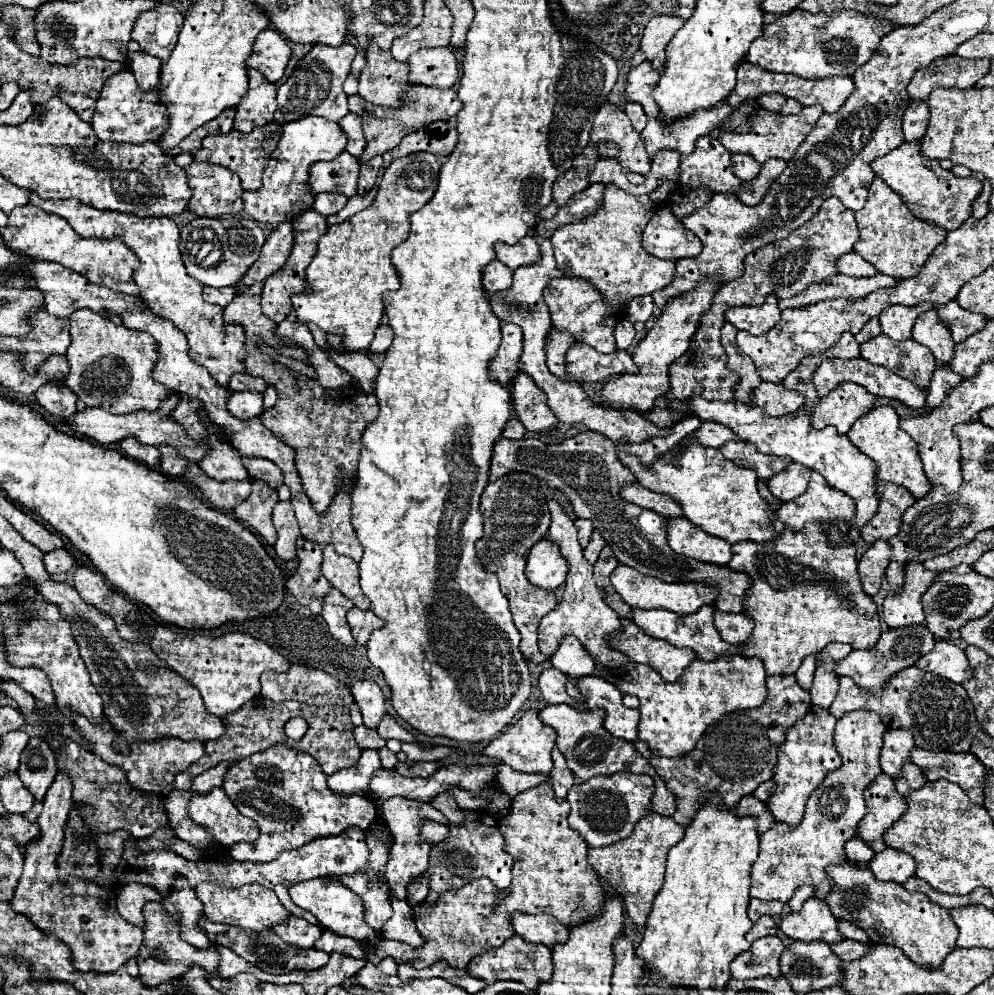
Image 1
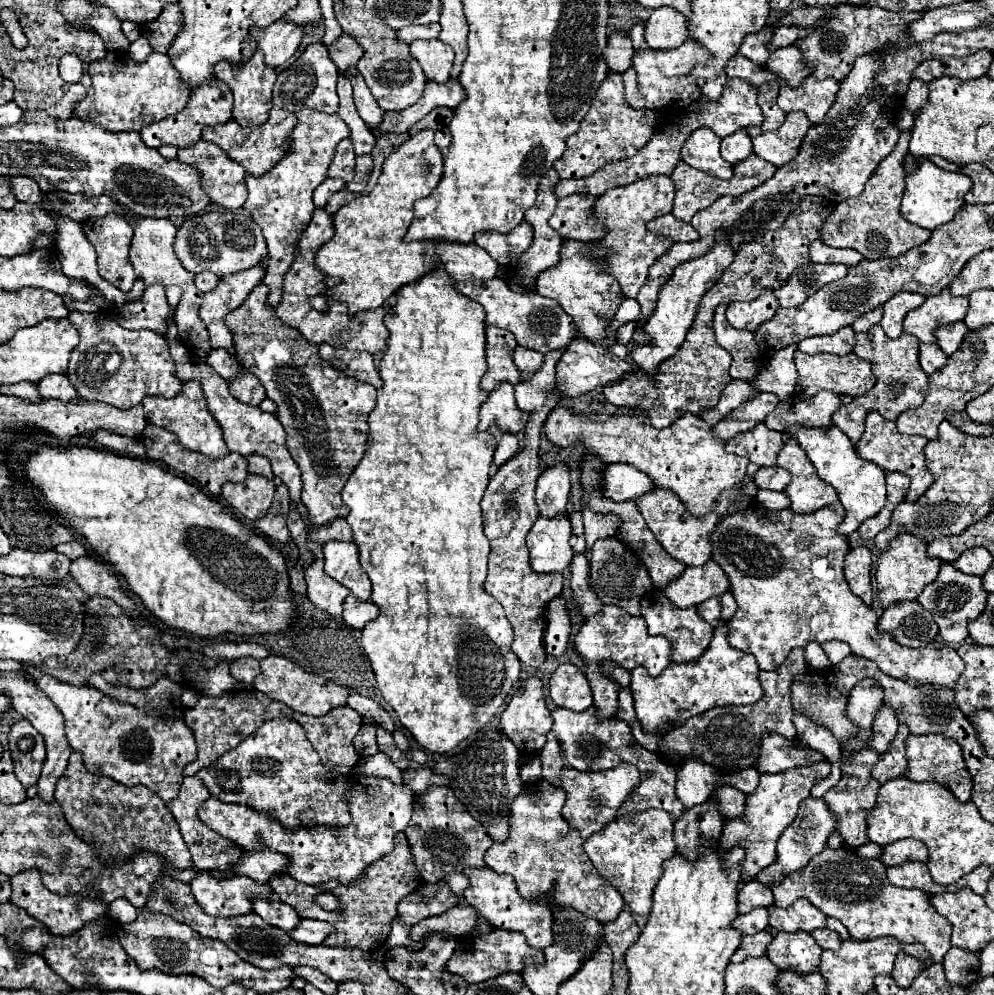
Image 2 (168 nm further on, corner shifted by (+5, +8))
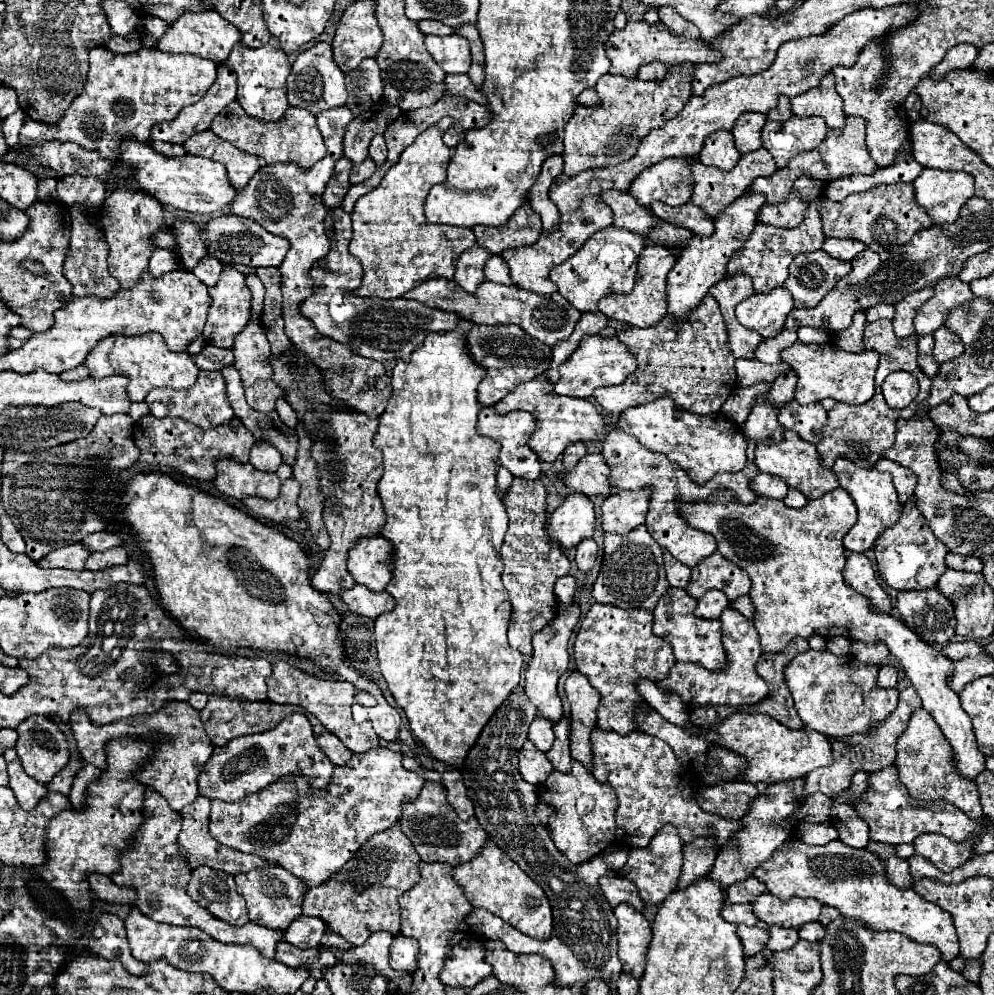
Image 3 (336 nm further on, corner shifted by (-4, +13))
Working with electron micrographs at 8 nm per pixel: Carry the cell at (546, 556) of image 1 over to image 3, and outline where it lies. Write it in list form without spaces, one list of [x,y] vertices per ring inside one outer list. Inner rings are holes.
[[[570,493],[546,525],[550,539],[560,547],[576,547],[580,541],[590,539],[594,535],[594,529],[594,503],[582,493]]]

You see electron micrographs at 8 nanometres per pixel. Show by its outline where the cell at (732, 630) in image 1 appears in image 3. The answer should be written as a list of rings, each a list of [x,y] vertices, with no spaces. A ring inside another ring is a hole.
[[[710,589],[706,591],[700,599],[698,599],[698,607],[694,611],[694,615],[702,617],[702,619],[718,619],[720,613],[728,607],[728,599],[722,591],[718,589]]]

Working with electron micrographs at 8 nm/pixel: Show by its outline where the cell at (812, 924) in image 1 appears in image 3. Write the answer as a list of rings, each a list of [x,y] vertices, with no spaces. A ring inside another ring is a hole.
[[[762,893],[758,899],[752,901],[752,907],[754,915],[758,915],[758,919],[766,925],[800,929],[808,921],[818,921],[822,903],[802,897],[790,897],[788,901],[782,901],[770,893]]]

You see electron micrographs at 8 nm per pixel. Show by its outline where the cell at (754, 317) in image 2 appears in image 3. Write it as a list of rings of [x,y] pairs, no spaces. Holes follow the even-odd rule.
[[[784,287],[772,289],[770,293],[756,293],[736,307],[738,321],[758,331],[764,339],[776,337],[786,323],[788,313],[794,309],[792,295]]]

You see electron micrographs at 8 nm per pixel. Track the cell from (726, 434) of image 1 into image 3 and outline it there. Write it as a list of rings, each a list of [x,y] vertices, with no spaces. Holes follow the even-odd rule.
[[[794,369],[784,371],[784,375],[778,375],[778,379],[772,383],[772,389],[768,395],[758,397],[758,401],[770,401],[770,403],[786,403],[794,399],[794,387],[796,387],[798,375]]]

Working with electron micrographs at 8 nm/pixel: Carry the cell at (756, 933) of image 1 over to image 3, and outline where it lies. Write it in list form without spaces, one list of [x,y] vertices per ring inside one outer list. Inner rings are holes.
[[[724,903],[720,915],[722,915],[722,919],[726,919],[726,921],[730,921],[734,925],[740,925],[740,923],[756,925],[758,923],[756,915],[752,913],[750,903],[748,905],[730,905],[730,903]]]

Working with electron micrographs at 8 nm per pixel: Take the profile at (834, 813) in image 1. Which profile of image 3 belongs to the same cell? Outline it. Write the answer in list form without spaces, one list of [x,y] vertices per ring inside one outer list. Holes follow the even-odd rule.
[[[882,665],[878,673],[878,683],[880,687],[896,687],[898,683],[898,667],[896,665]]]

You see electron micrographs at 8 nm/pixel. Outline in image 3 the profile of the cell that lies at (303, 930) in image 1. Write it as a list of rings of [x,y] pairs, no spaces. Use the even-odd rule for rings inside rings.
[[[270,865],[264,869],[254,869],[242,875],[234,875],[234,879],[238,885],[238,893],[246,899],[246,907],[252,923],[284,931],[288,923],[302,913],[302,899],[308,887],[300,879],[294,879],[294,875],[290,875],[280,865]]]

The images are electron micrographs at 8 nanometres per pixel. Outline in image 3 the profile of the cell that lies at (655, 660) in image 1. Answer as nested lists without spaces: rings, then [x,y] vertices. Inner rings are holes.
[[[594,603],[582,619],[574,643],[574,659],[576,669],[584,673],[602,695],[598,707],[598,727],[602,731],[616,731],[620,735],[638,731],[638,727],[634,725],[634,707],[646,707],[644,699],[636,691],[636,681],[664,679],[676,663],[670,645],[652,633],[650,611],[620,609],[614,605],[600,603]]]

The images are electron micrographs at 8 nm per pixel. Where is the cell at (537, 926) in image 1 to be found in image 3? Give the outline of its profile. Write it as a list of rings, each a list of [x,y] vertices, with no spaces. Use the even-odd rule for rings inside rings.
[[[486,839],[484,849],[468,863],[456,865],[452,879],[460,885],[472,907],[480,907],[510,923],[518,931],[534,939],[550,939],[552,933],[552,911],[550,903],[538,883],[534,883],[502,849]]]

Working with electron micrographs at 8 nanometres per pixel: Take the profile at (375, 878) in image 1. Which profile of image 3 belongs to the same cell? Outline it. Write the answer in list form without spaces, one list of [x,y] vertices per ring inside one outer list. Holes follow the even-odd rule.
[[[376,747],[366,753],[354,753],[350,757],[350,763],[336,767],[326,791],[314,791],[314,787],[310,787],[306,779],[302,779],[302,775],[286,775],[286,779],[272,783],[272,787],[246,795],[240,801],[212,801],[208,829],[218,843],[242,853],[252,853],[262,859],[276,861],[280,867],[302,879],[308,887],[318,887],[332,873],[338,873],[366,839],[396,823],[402,813],[402,803],[410,799],[414,801],[422,785],[424,779],[418,773],[406,771],[402,767],[400,751]]]

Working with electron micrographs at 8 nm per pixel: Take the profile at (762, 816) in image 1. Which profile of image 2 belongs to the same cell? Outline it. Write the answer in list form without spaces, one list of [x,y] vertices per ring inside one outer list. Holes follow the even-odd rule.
[[[723,786],[723,788],[717,788],[715,792],[715,798],[719,802],[719,812],[733,820],[733,818],[741,818],[745,814],[745,794],[733,786]]]

